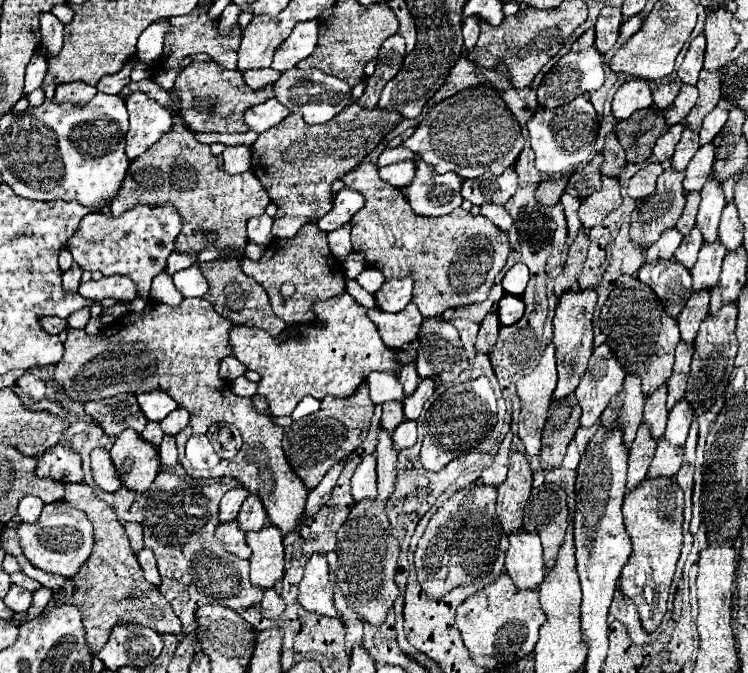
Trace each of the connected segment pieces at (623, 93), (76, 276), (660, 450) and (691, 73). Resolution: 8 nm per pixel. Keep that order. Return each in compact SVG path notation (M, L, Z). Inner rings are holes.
M633 78L625 82L613 98L613 114L619 120L627 120L633 112L649 108L653 104L651 100L651 88L649 82L643 78Z
M75 264L71 270L67 270L65 274L63 274L63 288L67 290L67 292L77 292L77 288L79 288L79 284L81 284L81 274L83 274L83 270Z
M659 440L657 442L657 452L653 456L653 462L649 466L647 476L675 476L677 470L681 468L681 458L683 458L683 446L677 448L673 444L669 444L667 440Z
M699 34L697 38L691 40L689 50L681 62L681 66L677 68L677 76L685 82L695 86L699 80L699 72L703 68L703 52L705 52L705 36Z

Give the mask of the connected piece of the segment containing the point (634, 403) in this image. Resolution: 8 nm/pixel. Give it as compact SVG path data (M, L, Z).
M627 374L621 392L613 398L613 402L607 404L601 424L611 426L623 426L625 434L625 446L631 448L631 442L635 440L635 432L643 418L643 406L645 406L645 394L641 392L641 378L637 374Z

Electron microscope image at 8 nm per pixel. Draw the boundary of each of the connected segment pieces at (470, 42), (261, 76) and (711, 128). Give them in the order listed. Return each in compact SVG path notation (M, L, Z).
M475 16L463 20L463 38L465 38L465 48L475 48L477 38L479 38L479 32L481 32L479 24L481 24L481 20L475 18Z
M272 68L251 69L243 74L246 84L249 84L253 90L259 90L259 88L271 84L271 82L277 82L279 76L281 76L281 72Z
M713 108L707 116L705 116L705 120L703 120L703 126L701 126L701 132L699 132L699 136L701 136L701 144L707 144L707 142L711 142L715 136L717 136L717 132L725 126L725 122L727 122L727 110L721 110L721 108Z

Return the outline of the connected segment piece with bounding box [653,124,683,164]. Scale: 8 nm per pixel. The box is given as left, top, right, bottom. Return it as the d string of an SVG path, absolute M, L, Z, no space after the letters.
M675 124L675 126L671 126L671 128L655 142L653 154L655 154L657 162L665 164L665 162L673 156L675 146L677 146L677 142L679 142L679 138L681 138L681 132L683 132L683 124Z

